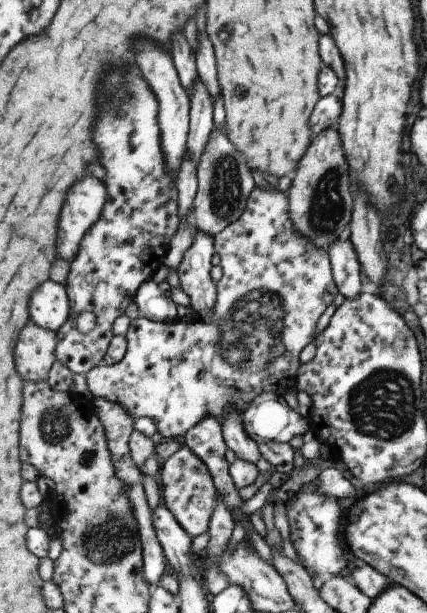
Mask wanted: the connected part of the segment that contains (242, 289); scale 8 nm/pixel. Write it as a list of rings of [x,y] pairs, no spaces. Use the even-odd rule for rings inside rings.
[[[256,186],[251,193],[246,209],[240,219],[233,221],[215,235],[215,251],[220,257],[220,266],[222,277],[217,282],[217,300],[213,316],[209,320],[204,320],[195,316],[189,322],[181,319],[171,321],[170,323],[155,322],[154,320],[140,317],[133,320],[127,333],[127,342],[129,345],[125,358],[114,365],[108,365],[104,361],[94,367],[87,373],[87,382],[89,391],[93,398],[104,398],[111,402],[119,403],[127,408],[127,411],[134,419],[140,417],[149,417],[156,423],[156,428],[166,440],[179,440],[199,425],[206,418],[213,417],[224,424],[227,421],[228,409],[235,408],[240,414],[248,409],[248,406],[259,396],[266,392],[274,392],[279,396],[286,395],[290,391],[299,390],[298,374],[300,366],[300,353],[304,351],[306,345],[315,344],[318,334],[318,319],[324,315],[324,311],[334,303],[338,287],[333,275],[331,264],[331,255],[328,249],[319,248],[314,242],[309,240],[302,232],[299,232],[291,218],[289,193],[284,193],[279,188],[262,188]]]

